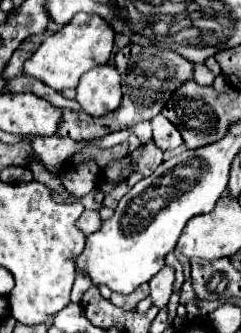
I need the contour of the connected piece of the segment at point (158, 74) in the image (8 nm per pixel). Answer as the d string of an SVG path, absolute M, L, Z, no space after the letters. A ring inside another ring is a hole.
M138 44L120 48L114 54L114 66L120 70L122 84L124 84L124 100L122 100L120 108L102 118L92 118L92 116L84 114L82 110L78 110L78 112L64 110L62 124L58 130L60 136L72 138L72 140L92 140L92 138L102 138L116 130L128 130L138 122L152 120L156 114L162 112L162 108L166 106L166 102L170 100L174 90L178 90L178 86L182 86L182 82L192 80L192 72L194 72L194 64L190 60L182 58L180 54L158 48L158 46L138 46Z

